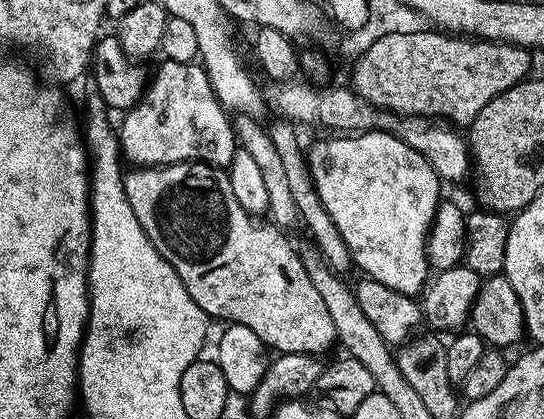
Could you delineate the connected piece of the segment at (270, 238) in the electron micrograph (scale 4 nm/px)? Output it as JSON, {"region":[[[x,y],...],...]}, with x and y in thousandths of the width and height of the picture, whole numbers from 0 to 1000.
{"region":[[[360,387],[305,389],[300,399],[246,396],[243,406],[230,408],[230,458],[233,480],[241,480],[241,499],[248,499],[248,518],[256,518],[256,537],[270,556],[278,585],[285,585],[285,594],[292,594],[292,604],[318,635],[322,652],[329,652],[329,671],[336,671],[336,690],[344,690],[344,699],[351,699],[351,718],[358,718],[358,728],[366,728],[366,737],[373,737],[386,764],[414,761],[415,773],[454,776],[454,785],[465,788],[487,816],[489,828],[518,847],[564,842],[590,852],[596,850],[594,842],[605,826],[619,819],[616,766],[608,766],[608,747],[601,747],[601,728],[594,721],[594,709],[586,709],[579,680],[572,680],[572,661],[564,661],[561,618],[546,611],[537,575],[524,563],[529,558],[518,544],[504,542],[493,527],[482,527],[478,520],[454,511],[447,489],[439,489],[432,461],[425,461],[425,432],[408,401],[390,399],[384,389]]]}

